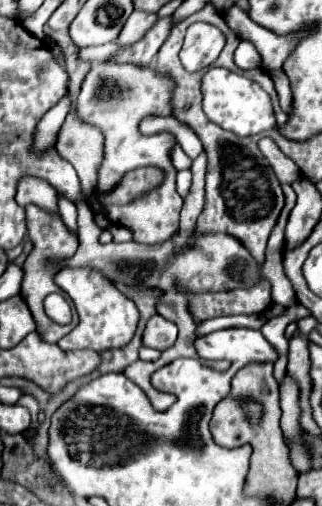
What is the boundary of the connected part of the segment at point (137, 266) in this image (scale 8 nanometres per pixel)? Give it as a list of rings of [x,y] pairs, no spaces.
[[[261,138],[259,140],[259,148],[261,152],[267,156],[267,160],[271,162],[275,174],[283,184],[283,192],[285,192],[285,208],[277,220],[277,226],[274,226],[268,240],[269,249],[267,250],[267,260],[263,262],[263,270],[259,270],[259,262],[253,260],[253,256],[249,256],[249,252],[243,248],[243,244],[239,240],[235,240],[233,236],[227,234],[205,234],[205,236],[193,236],[195,222],[199,209],[203,209],[205,204],[205,176],[207,172],[207,154],[203,152],[197,160],[193,160],[191,165],[192,185],[189,196],[185,198],[183,210],[181,210],[181,226],[179,232],[167,240],[165,244],[155,244],[155,246],[147,246],[147,244],[99,244],[97,236],[101,234],[101,228],[97,228],[95,220],[93,220],[93,212],[87,204],[77,204],[79,210],[79,250],[73,258],[69,258],[67,262],[61,264],[61,268],[73,268],[73,266],[93,266],[97,270],[101,270],[103,276],[107,276],[113,282],[125,282],[125,284],[133,284],[133,286],[149,286],[149,288],[159,288],[163,290],[163,298],[157,306],[159,314],[167,320],[174,322],[179,329],[179,338],[175,342],[175,346],[171,346],[169,350],[165,350],[161,354],[159,360],[155,362],[145,362],[145,360],[137,360],[133,364],[129,364],[125,368],[125,374],[129,380],[133,380],[151,400],[155,410],[167,410],[173,402],[175,396],[173,394],[165,394],[159,392],[151,386],[149,378],[155,370],[159,370],[161,366],[165,366],[167,362],[173,362],[175,358],[199,358],[197,350],[195,350],[195,331],[197,323],[193,317],[187,313],[187,294],[203,294],[203,292],[227,292],[227,290],[235,290],[235,288],[251,288],[255,286],[261,278],[267,280],[271,286],[291,286],[291,282],[287,282],[287,276],[283,274],[283,250],[284,232],[289,218],[289,212],[295,206],[295,190],[291,188],[291,184],[300,177],[300,170],[297,164],[287,158],[279,146],[271,140],[271,138]]]

